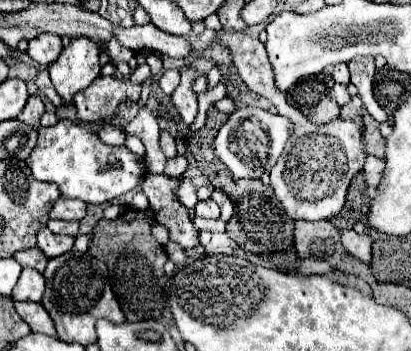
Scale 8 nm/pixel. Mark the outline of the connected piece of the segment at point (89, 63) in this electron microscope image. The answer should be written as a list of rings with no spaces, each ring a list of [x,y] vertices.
[[[71,38],[71,42],[63,46],[59,58],[49,66],[53,86],[65,102],[71,104],[73,94],[89,86],[99,76],[99,52],[97,42],[91,38]]]

